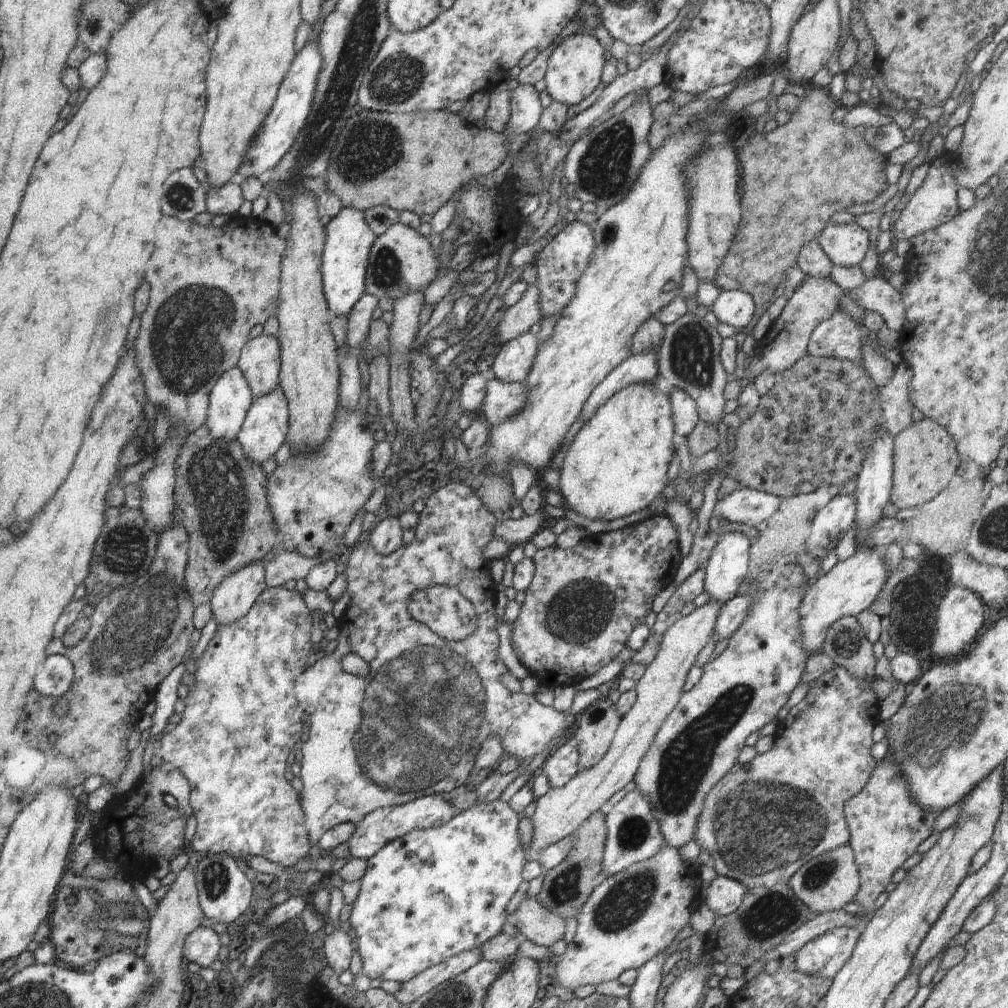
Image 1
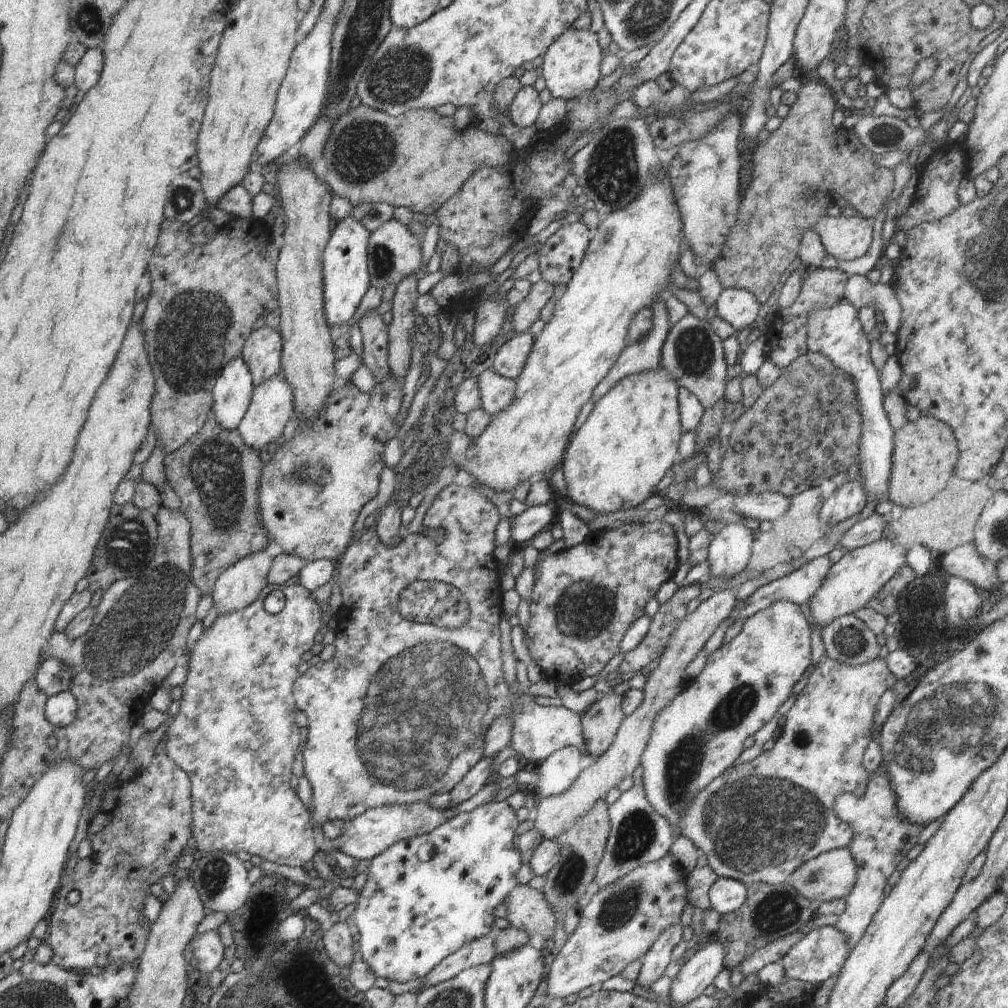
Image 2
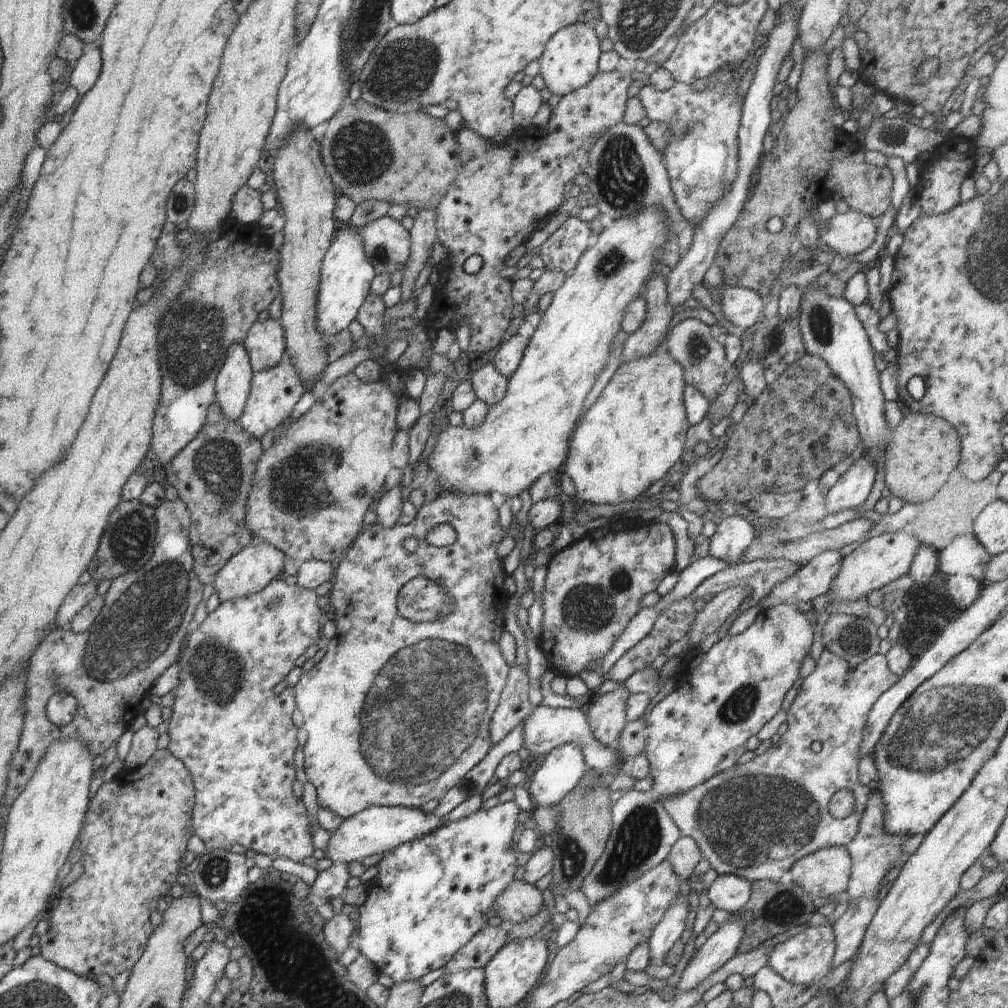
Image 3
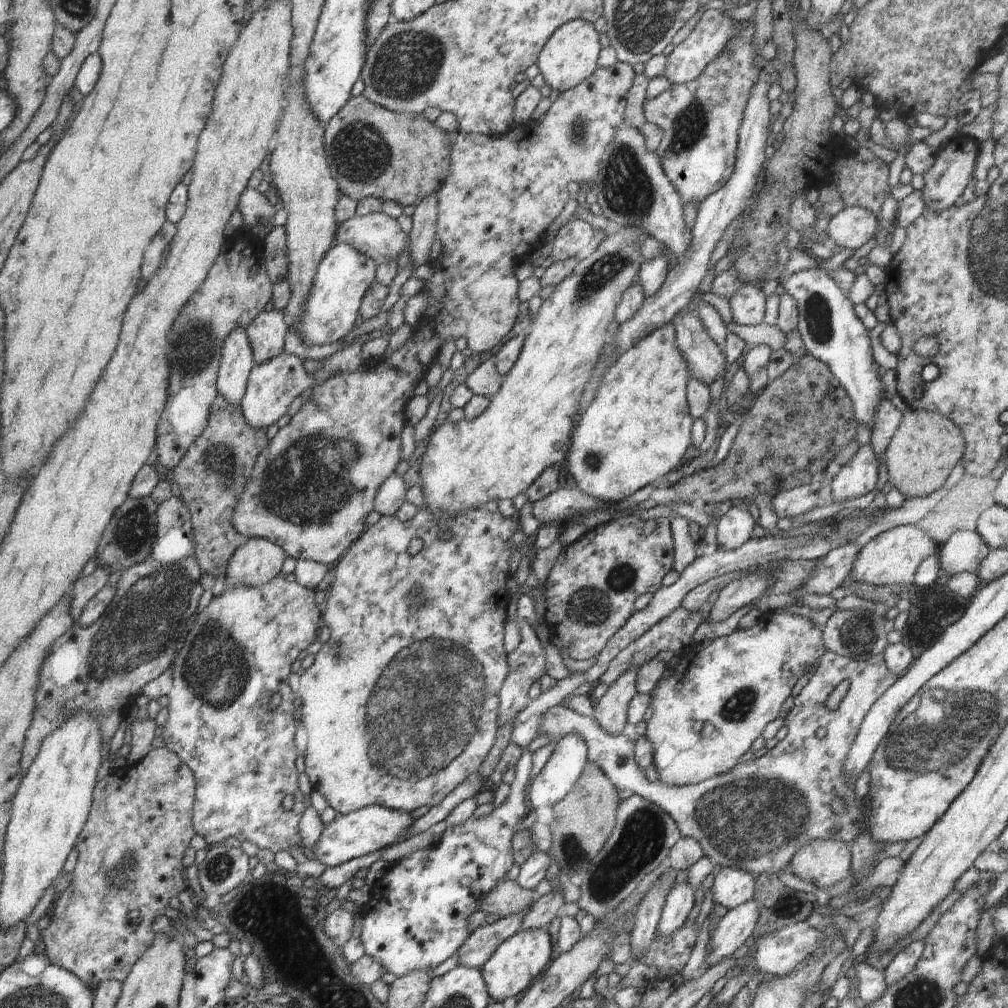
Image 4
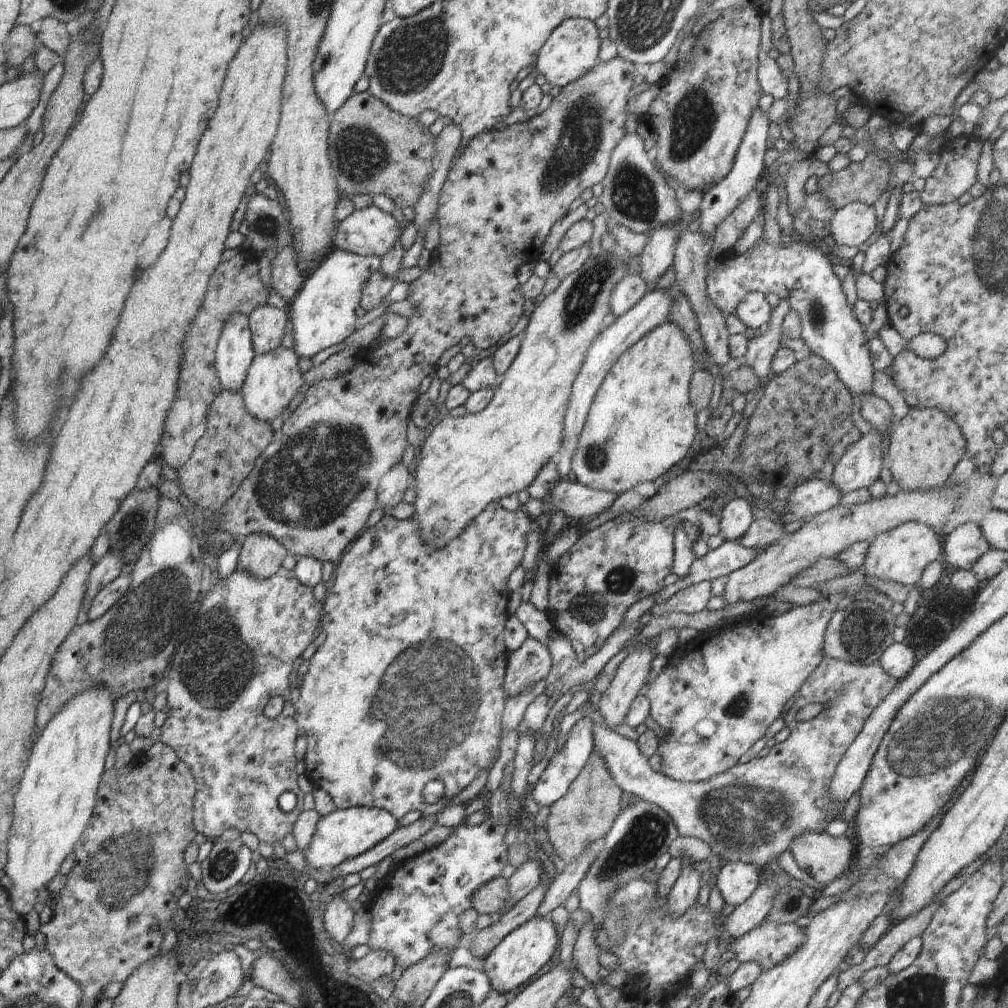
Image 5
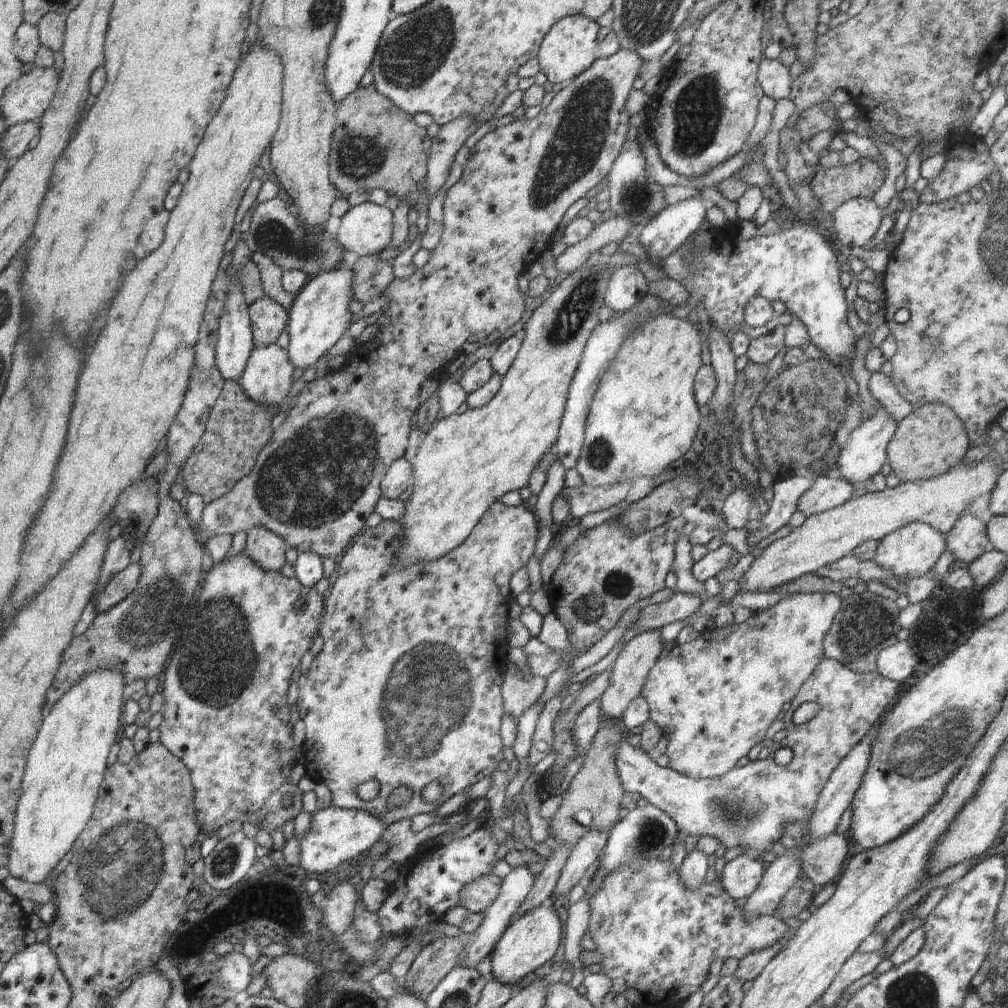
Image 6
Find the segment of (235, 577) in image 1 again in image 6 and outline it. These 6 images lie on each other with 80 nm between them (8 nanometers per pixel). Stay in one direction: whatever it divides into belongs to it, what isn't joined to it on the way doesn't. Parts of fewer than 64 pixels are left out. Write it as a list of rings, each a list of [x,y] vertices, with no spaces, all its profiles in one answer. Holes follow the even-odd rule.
[[[264,526],[250,528],[247,535],[246,556],[265,570],[280,571],[286,562],[285,555],[289,548],[284,538]]]

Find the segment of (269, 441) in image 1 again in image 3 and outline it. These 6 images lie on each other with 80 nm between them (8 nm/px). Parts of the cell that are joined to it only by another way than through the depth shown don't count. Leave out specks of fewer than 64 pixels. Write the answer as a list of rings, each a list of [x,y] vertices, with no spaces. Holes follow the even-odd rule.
[[[287,358],[271,369],[253,373],[250,394],[238,420],[239,425],[251,437],[261,440],[266,432],[287,423],[294,406],[307,390],[301,380]]]

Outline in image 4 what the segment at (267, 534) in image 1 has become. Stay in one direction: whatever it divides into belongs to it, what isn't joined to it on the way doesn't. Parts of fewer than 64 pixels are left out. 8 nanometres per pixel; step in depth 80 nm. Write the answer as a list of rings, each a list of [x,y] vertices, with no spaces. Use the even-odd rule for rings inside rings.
[[[218,395],[210,406],[206,430],[172,469],[176,495],[189,507],[194,552],[203,573],[215,574],[248,540],[236,532],[232,515],[258,455],[267,447],[265,433],[266,429],[254,429],[245,421],[241,405],[231,405]]]

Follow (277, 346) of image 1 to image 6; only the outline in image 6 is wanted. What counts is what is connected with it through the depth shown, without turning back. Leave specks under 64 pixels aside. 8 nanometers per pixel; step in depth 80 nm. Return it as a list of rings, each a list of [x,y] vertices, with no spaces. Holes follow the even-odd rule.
[[[267,294],[248,308],[254,346],[275,344],[288,323],[288,309]]]

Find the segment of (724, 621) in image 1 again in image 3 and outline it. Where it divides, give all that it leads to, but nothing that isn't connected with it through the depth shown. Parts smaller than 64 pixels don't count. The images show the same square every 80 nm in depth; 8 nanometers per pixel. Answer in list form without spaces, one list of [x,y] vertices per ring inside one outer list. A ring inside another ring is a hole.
[[[826,551],[803,564],[792,576],[777,582],[760,600],[762,610],[789,603],[810,602],[826,593],[844,557],[838,551]]]

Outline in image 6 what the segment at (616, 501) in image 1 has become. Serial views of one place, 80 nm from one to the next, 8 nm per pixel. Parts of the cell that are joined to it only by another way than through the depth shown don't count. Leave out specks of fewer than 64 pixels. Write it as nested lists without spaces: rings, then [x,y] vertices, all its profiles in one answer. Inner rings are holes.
[[[664,309],[658,314],[654,314],[654,319],[646,320],[642,326],[638,326],[618,348],[618,352],[614,356],[614,360],[610,362],[610,368],[604,372],[598,388],[594,394],[592,405],[589,409],[589,414],[586,422],[585,440],[576,464],[576,470],[580,474],[580,478],[586,485],[592,487],[612,486],[616,482],[630,482],[635,479],[646,477],[654,478],[658,474],[662,474],[670,464],[677,462],[686,452],[690,449],[695,436],[697,435],[698,428],[701,424],[701,416],[699,412],[698,402],[694,397],[694,380],[698,370],[703,366],[702,364],[702,348],[698,336],[698,327],[695,323],[690,322],[686,318],[676,318],[671,314],[667,314]]]

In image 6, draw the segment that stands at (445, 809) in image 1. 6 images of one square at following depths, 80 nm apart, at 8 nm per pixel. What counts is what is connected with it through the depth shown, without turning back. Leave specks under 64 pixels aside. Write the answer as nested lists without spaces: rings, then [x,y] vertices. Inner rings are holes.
[[[335,805],[327,808],[310,809],[312,822],[299,841],[299,867],[306,872],[324,873],[352,860],[372,848],[386,832],[387,824],[380,818],[370,816],[362,810],[342,810]]]

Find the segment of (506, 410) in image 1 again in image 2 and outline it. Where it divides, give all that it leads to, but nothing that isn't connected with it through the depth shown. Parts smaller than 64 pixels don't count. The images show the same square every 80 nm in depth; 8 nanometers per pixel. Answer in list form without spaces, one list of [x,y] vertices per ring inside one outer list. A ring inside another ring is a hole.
[[[490,368],[477,377],[477,381],[481,392],[481,408],[491,418],[513,401],[516,383],[512,379],[504,378]]]

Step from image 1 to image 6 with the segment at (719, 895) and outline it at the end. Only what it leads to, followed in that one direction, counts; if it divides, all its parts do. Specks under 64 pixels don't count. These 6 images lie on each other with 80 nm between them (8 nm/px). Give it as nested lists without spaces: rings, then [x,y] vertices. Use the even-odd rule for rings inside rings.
[[[750,854],[738,856],[724,866],[722,886],[734,900],[748,899],[760,885],[766,865]]]

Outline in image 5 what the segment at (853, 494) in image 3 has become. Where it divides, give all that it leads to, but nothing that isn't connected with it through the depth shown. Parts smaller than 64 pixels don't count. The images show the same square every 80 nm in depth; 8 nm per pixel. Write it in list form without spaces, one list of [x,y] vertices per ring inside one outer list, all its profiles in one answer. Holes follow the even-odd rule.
[[[872,426],[840,456],[831,484],[838,486],[838,490],[844,495],[860,488],[868,489],[879,479],[883,469],[884,435],[877,433],[878,430]]]

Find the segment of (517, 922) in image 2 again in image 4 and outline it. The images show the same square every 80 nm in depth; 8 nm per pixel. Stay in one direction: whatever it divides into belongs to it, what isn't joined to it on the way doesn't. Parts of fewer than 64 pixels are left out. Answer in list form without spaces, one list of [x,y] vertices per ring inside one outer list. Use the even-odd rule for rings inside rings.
[[[504,880],[496,884],[480,902],[480,910],[496,914],[498,918],[506,918],[510,914],[520,914],[528,910],[538,899],[539,895],[533,890],[524,890],[515,880]]]

